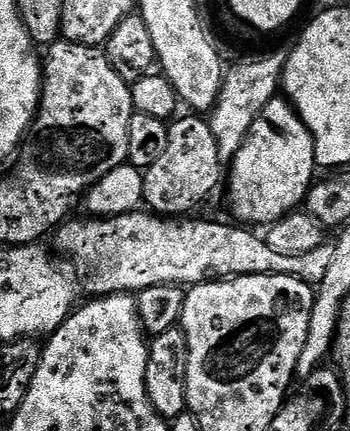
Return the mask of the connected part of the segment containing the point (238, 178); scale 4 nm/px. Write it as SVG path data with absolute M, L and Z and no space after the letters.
M287 98L271 99L266 105L266 109L262 109L262 113L258 117L258 121L254 121L242 149L238 149L238 153L233 157L230 170L232 170L232 176L229 179L227 176L226 187L228 183L228 195L232 198L232 211L240 218L237 220L241 224L264 223L263 225L271 225L277 223L282 216L291 215L307 200L308 190L312 188L312 184L317 178L316 174L318 174L316 143Z

